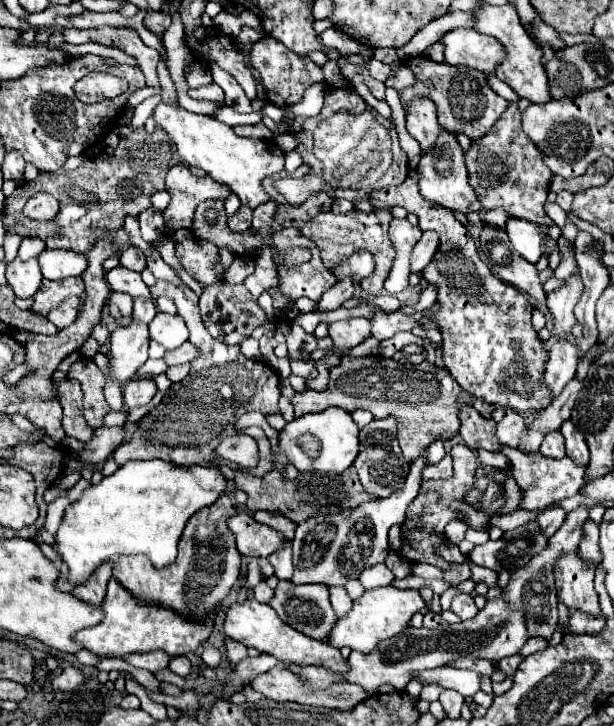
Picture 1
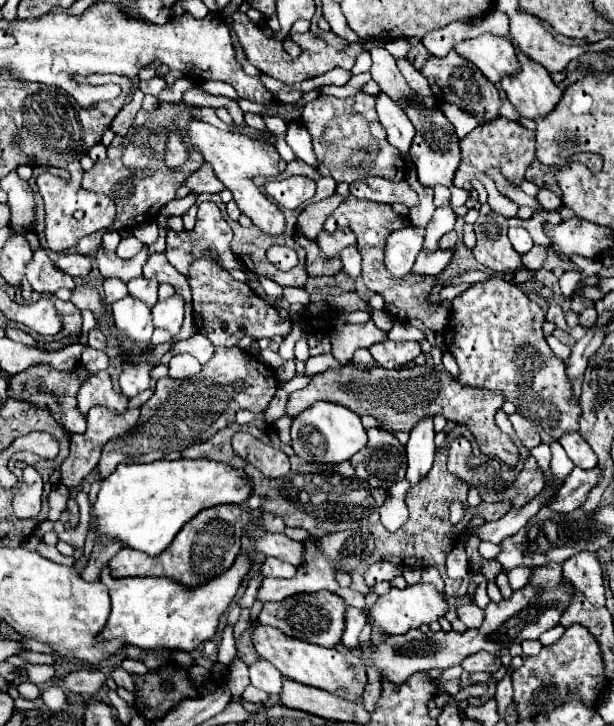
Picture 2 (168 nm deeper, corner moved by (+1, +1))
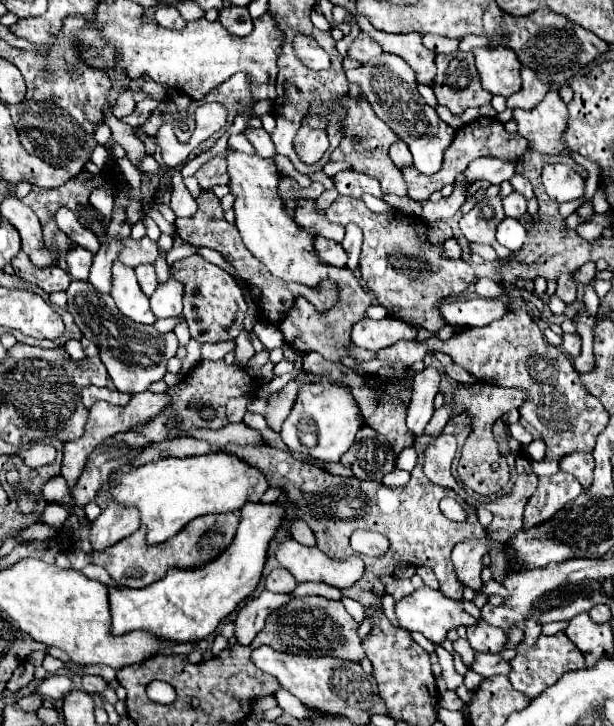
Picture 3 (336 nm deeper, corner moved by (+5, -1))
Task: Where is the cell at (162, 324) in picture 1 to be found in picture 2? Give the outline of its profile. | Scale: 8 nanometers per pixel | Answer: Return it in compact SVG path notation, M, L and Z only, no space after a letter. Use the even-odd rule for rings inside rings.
M173 295L167 301L159 301L153 307L153 325L157 329L169 331L175 337L183 325L183 301L181 301L181 297Z

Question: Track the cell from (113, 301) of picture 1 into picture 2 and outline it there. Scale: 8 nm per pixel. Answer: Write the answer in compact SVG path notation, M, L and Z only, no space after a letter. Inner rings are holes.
M103 281L103 295L105 295L105 309L111 311L113 303L123 299L127 295L127 289L125 289L125 283L123 281Z

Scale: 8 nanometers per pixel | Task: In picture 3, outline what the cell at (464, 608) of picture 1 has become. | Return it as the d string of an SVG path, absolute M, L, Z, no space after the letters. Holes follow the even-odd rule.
M479 621L477 627L467 627L467 639L475 651L481 653L501 653L507 643L505 631Z

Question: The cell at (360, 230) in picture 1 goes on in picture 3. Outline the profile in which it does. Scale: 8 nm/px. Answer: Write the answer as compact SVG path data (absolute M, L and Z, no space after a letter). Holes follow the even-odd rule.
M343 195L325 209L325 215L333 223L357 223L363 229L363 247L359 257L361 279L389 311L389 317L411 321L415 327L425 327L431 333L437 333L447 325L439 311L441 301L467 291L475 281L475 271L473 265L463 259L445 257L443 245L431 245L427 239L429 227L421 217L405 215L395 209L373 213L361 199ZM407 275L417 275L417 281Z

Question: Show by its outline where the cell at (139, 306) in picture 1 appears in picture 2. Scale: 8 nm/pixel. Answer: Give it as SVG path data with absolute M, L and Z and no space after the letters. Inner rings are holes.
M139 277L137 281L129 281L127 287L129 287L129 295L143 301L149 309L155 307L155 303L157 303L157 281L149 281L145 277Z

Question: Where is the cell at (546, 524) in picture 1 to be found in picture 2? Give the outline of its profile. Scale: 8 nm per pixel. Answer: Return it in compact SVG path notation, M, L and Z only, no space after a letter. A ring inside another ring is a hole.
M575 467L547 507L555 513L573 513L585 501L595 481L597 481L597 469L585 471Z

